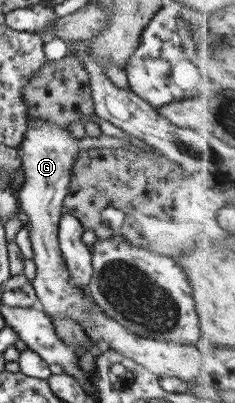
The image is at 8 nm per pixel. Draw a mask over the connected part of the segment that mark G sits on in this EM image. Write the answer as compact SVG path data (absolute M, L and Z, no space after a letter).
M27 121L27 130L17 147L21 158L20 168L23 170L24 181L17 191L20 216L24 219L28 229L29 241L32 249L32 261L35 265L35 276L30 282L33 293L41 302L45 315L51 317L69 317L72 322L82 326L87 339L102 343L102 348L119 352L122 356L133 360L137 365L149 370L159 378L179 378L182 382L193 386L202 377L212 373L211 355L202 355L195 344L150 340L136 337L121 325L116 324L102 312L91 298L88 290L77 290L69 282L69 270L58 247L58 222L63 211L62 204L65 195L69 193L69 173L75 155L83 149L91 148L119 148L130 145L128 137L99 137L85 136L81 140L73 138L65 129L59 129L44 121Z

